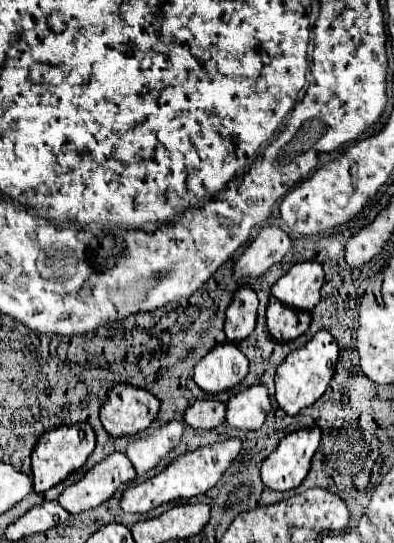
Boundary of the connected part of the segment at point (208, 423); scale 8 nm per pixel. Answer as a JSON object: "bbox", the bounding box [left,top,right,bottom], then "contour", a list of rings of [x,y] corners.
{"bbox":[183,398,225,430],"contour":[[[213,398],[195,400],[191,406],[185,408],[183,420],[197,430],[211,430],[225,422],[225,404]]]}

